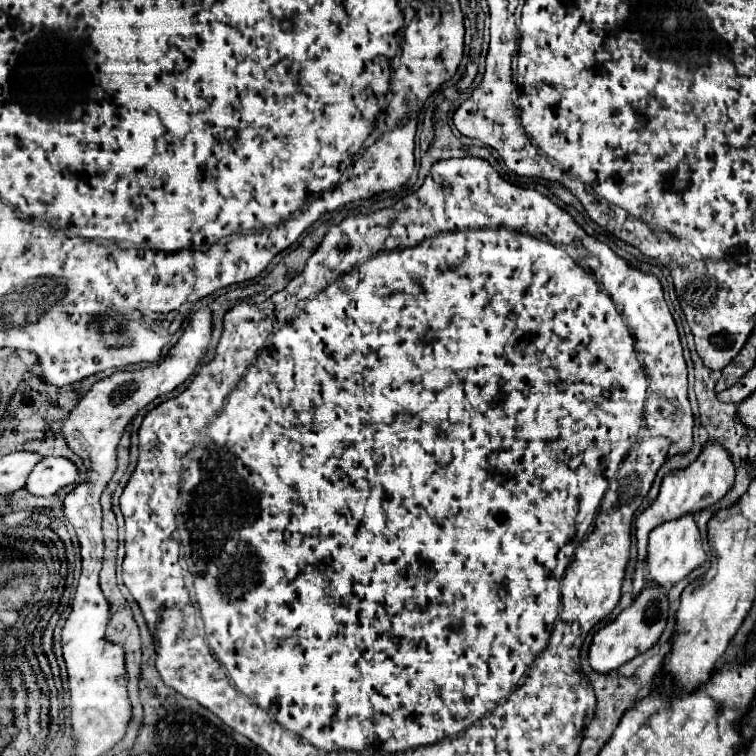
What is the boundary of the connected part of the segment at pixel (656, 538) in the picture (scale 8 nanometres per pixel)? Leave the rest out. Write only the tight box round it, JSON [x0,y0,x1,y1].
[647,516,705,588]

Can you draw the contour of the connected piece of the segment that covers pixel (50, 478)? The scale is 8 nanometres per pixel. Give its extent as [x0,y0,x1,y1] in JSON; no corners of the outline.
[25,458,79,496]

